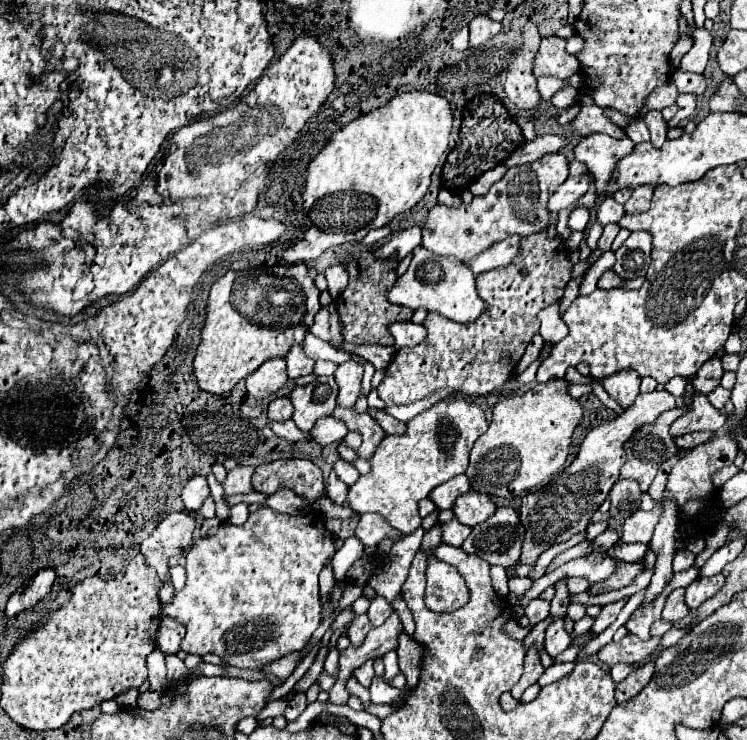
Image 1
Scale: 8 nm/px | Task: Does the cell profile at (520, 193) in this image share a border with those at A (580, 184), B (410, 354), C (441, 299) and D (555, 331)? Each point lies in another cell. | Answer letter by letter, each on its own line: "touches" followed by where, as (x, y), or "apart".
A: touches (551, 195)
B: touches (533, 234)
C: touches (444, 256)
D: apart

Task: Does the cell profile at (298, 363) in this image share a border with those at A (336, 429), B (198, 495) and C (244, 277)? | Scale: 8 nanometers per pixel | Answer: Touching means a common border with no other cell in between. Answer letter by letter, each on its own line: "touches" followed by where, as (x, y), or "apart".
A: apart
B: apart
C: touches (291, 347)

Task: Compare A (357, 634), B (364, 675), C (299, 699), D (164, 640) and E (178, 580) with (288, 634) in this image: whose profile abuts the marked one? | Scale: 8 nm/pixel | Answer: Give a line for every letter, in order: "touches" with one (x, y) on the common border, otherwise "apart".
A: apart
B: apart
C: apart
D: touches (181, 624)
E: touches (185, 578)

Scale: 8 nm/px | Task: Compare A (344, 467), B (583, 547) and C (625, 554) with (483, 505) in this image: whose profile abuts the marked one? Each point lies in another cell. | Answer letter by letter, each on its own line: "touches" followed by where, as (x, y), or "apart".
A: apart
B: apart
C: apart

